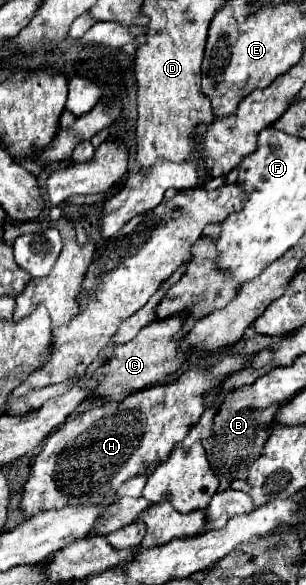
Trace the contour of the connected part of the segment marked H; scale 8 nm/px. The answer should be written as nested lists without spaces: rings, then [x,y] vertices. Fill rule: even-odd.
[[[224,354],[218,360],[218,364],[210,370],[188,370],[174,384],[144,388],[140,392],[130,394],[124,402],[106,402],[102,406],[96,406],[78,414],[74,420],[68,420],[60,430],[56,430],[52,436],[46,438],[44,450],[36,458],[30,480],[24,486],[26,492],[20,504],[20,512],[26,518],[30,518],[42,510],[80,506],[80,504],[98,504],[104,498],[116,498],[116,488],[120,488],[128,478],[146,474],[146,472],[150,474],[154,470],[154,464],[168,460],[172,448],[186,438],[190,426],[196,424],[196,420],[206,410],[208,406],[206,394],[214,390],[214,386],[222,382],[226,376],[244,368],[244,364],[250,362],[250,358],[252,356]],[[144,464],[150,464],[150,468],[146,470]]]

